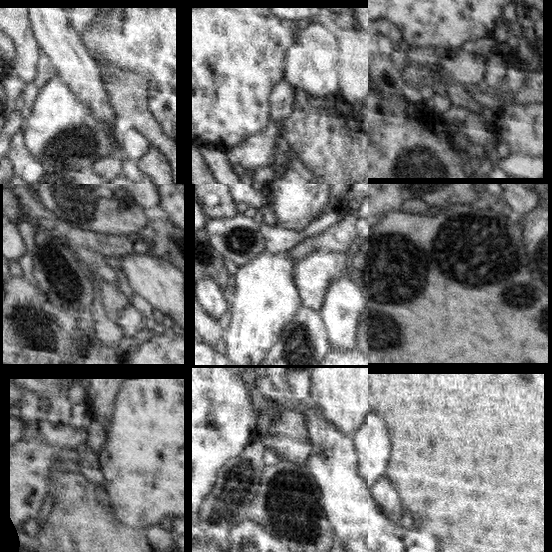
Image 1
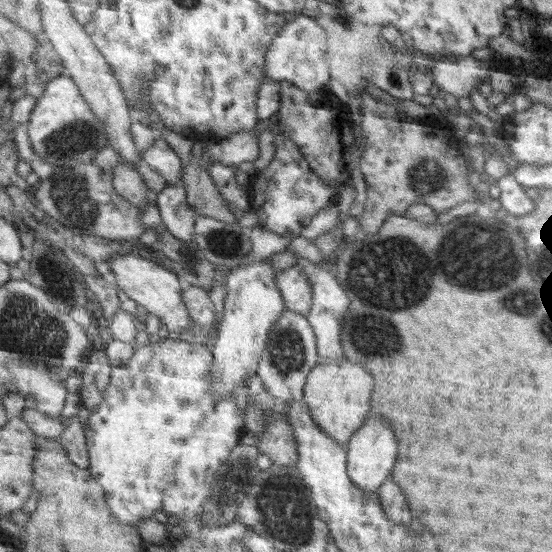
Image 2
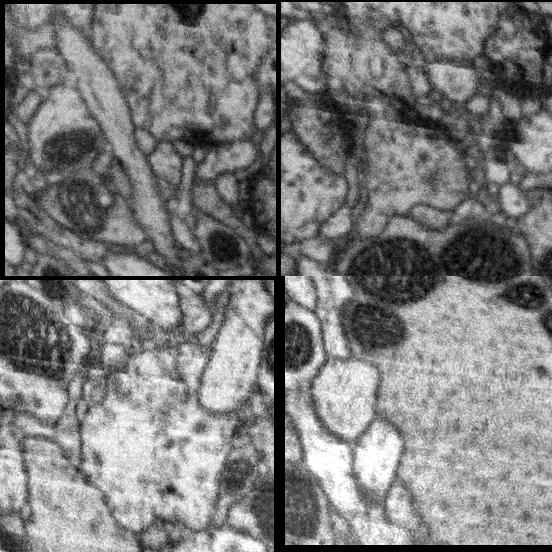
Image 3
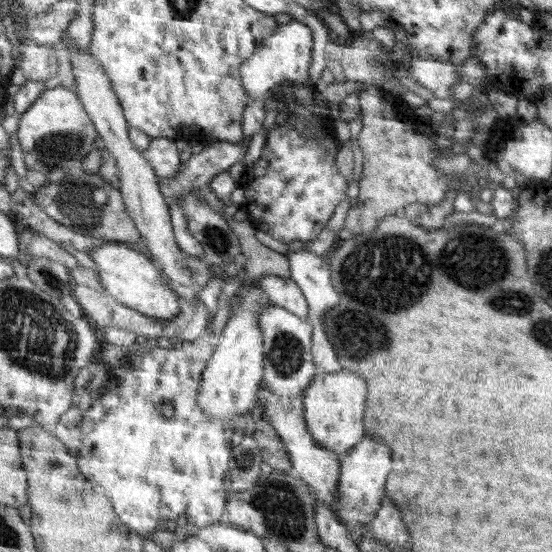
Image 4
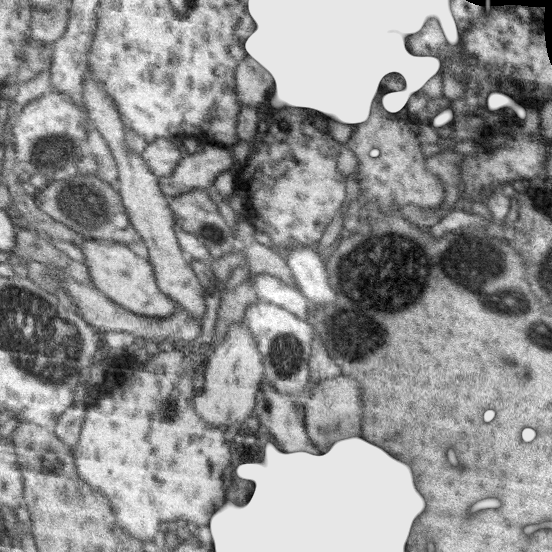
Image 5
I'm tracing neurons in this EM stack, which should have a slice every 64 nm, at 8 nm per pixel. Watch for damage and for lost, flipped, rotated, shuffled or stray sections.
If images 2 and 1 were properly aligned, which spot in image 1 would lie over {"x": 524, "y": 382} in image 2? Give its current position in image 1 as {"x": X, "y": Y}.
{"x": 516, "y": 388}

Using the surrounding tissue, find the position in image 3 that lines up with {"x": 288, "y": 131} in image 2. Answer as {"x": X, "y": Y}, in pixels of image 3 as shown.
{"x": 293, "y": 133}

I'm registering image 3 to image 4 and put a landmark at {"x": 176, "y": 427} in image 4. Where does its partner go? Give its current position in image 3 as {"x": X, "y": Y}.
{"x": 174, "y": 430}

